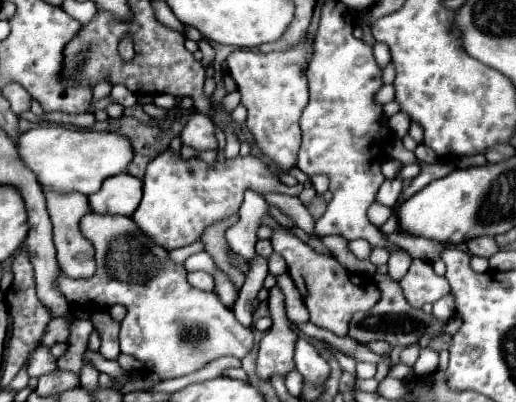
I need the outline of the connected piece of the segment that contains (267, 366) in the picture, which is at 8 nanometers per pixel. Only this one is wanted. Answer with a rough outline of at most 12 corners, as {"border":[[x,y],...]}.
{"border":[[270,290],[274,324],[260,342],[260,378],[294,370],[298,338],[286,316],[284,294]]}

